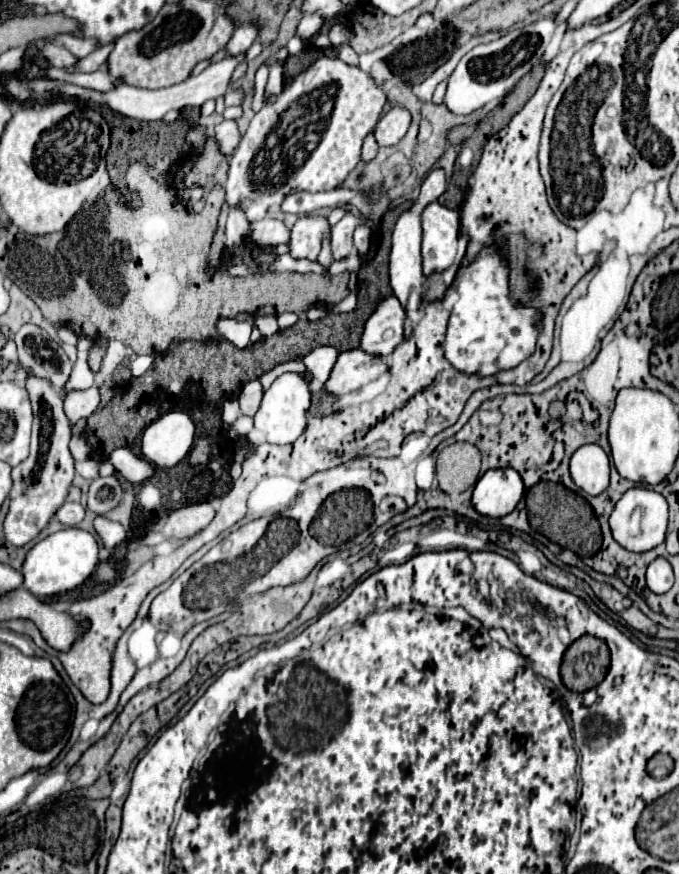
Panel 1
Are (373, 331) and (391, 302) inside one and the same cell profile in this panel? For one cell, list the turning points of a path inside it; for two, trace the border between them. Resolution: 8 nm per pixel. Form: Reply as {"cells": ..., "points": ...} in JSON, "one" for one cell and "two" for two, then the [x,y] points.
{"cells":"one","points":[[380,318]]}

